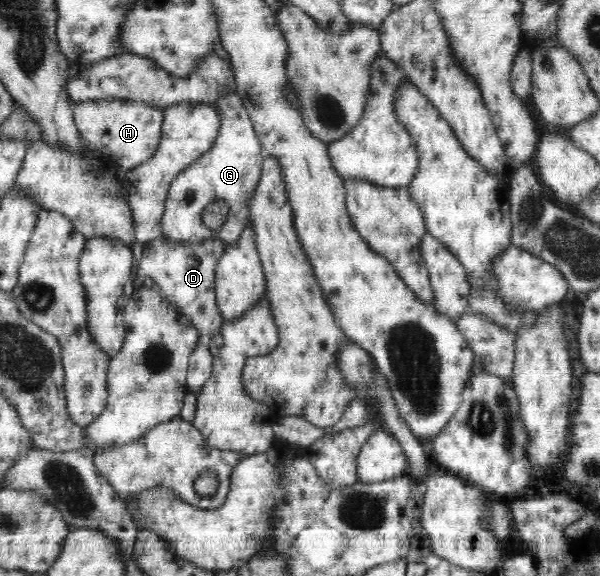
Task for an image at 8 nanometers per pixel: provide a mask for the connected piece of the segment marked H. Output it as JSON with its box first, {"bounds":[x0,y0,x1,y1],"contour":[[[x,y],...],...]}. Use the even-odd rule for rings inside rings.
{"bounds":[70,99,164,175],"contour":[[[89,99],[70,102],[76,127],[82,138],[93,144],[107,160],[119,165],[120,174],[126,175],[157,151],[161,140],[164,110],[141,101],[123,99]]]}

